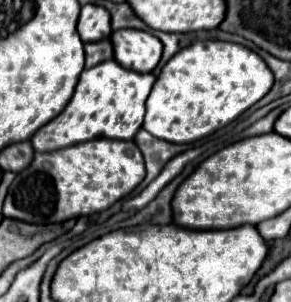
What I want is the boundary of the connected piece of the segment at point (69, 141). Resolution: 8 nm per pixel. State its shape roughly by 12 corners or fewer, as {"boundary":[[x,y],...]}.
{"boundary":[[114,59],[84,69],[64,111],[32,137],[56,151],[130,141],[156,77]]}

